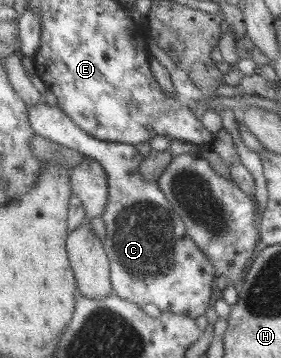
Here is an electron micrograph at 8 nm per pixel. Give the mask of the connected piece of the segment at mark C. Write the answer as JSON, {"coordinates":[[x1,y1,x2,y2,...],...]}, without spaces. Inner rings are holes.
{"coordinates":[[44,102,28,107,27,118,34,135,70,148,82,156,93,158,100,163,106,173,108,196,100,218,105,228,102,246,109,262,111,290,120,298,138,305,140,309,146,304,154,304,161,311,170,311,191,319,204,315,210,304,210,293,214,289,215,275,212,264,200,252,200,248,186,236,183,222,172,211,172,206,156,185,156,180,142,179,138,164,143,158,138,155,133,146,88,136,80,131,80,128,77,128,70,118,64,115,64,112,56,106,47,106]]}

